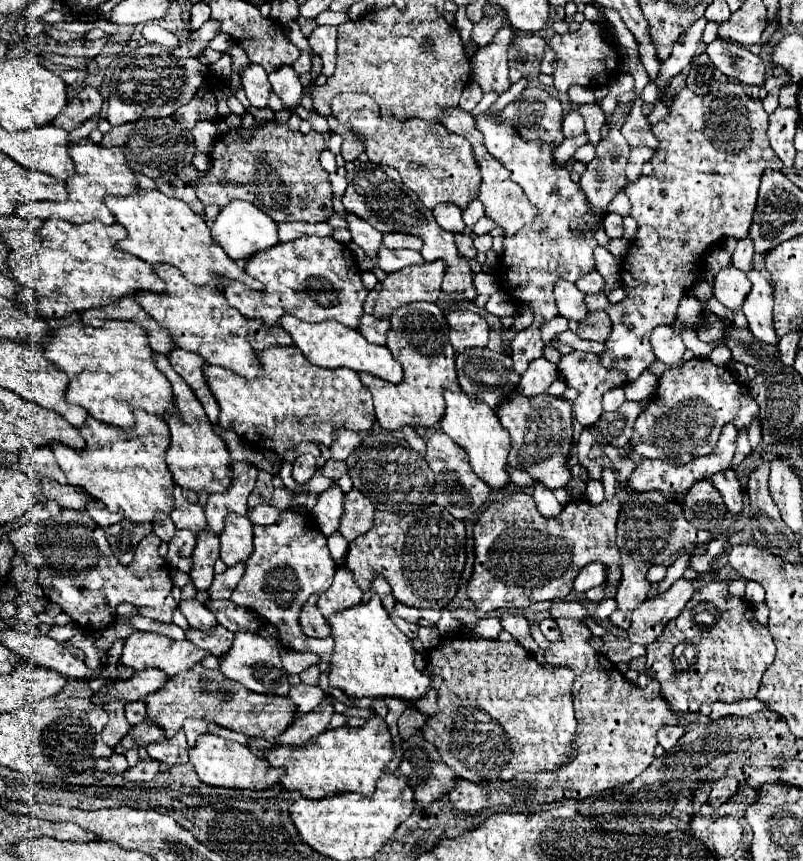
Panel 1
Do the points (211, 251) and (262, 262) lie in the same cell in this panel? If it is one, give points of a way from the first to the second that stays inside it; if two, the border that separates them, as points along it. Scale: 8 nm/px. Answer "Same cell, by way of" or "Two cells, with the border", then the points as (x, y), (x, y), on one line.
Two cells, with the border (258, 290), (262, 290), (262, 283), (254, 277), (248, 276), (242, 266), (237, 265), (237, 262)

